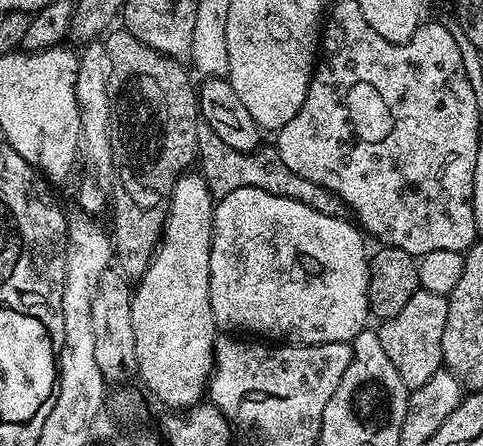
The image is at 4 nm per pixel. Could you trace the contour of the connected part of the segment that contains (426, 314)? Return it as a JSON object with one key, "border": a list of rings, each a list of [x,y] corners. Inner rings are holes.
{"border":[[[419,288],[402,311],[397,311],[397,315],[386,318],[380,324],[383,326],[378,326],[381,347],[385,347],[385,355],[389,355],[393,367],[397,367],[397,375],[401,375],[408,390],[421,387],[421,383],[429,383],[443,365],[441,335],[445,335],[445,319],[449,319],[447,297]]]}

